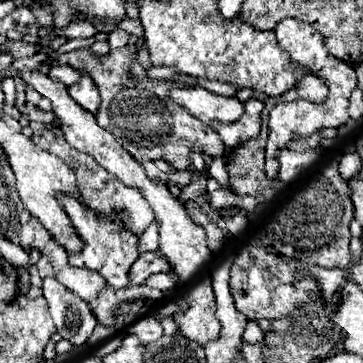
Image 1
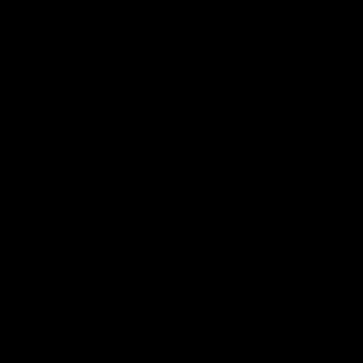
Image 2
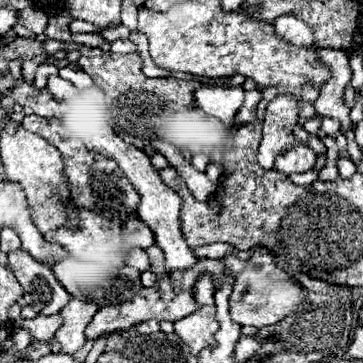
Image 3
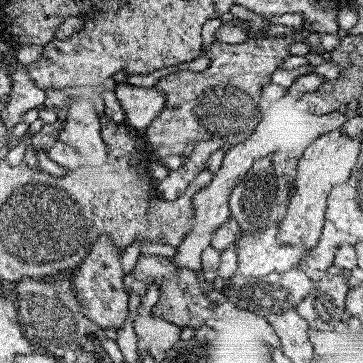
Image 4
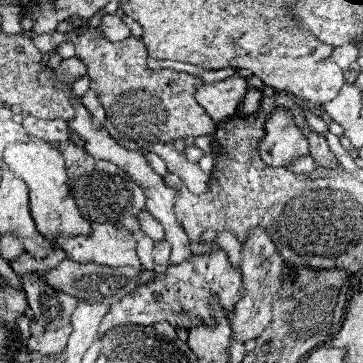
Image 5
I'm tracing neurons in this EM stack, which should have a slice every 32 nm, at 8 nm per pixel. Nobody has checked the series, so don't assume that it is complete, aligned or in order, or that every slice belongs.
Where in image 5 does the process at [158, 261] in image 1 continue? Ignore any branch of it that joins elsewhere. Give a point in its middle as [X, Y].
[151, 228]

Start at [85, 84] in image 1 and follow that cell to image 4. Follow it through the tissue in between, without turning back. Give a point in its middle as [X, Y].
[272, 92]

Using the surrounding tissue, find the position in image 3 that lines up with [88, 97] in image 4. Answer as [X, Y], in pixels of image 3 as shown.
[275, 99]

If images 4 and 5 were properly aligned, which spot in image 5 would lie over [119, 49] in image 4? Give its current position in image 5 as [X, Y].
[238, 47]

